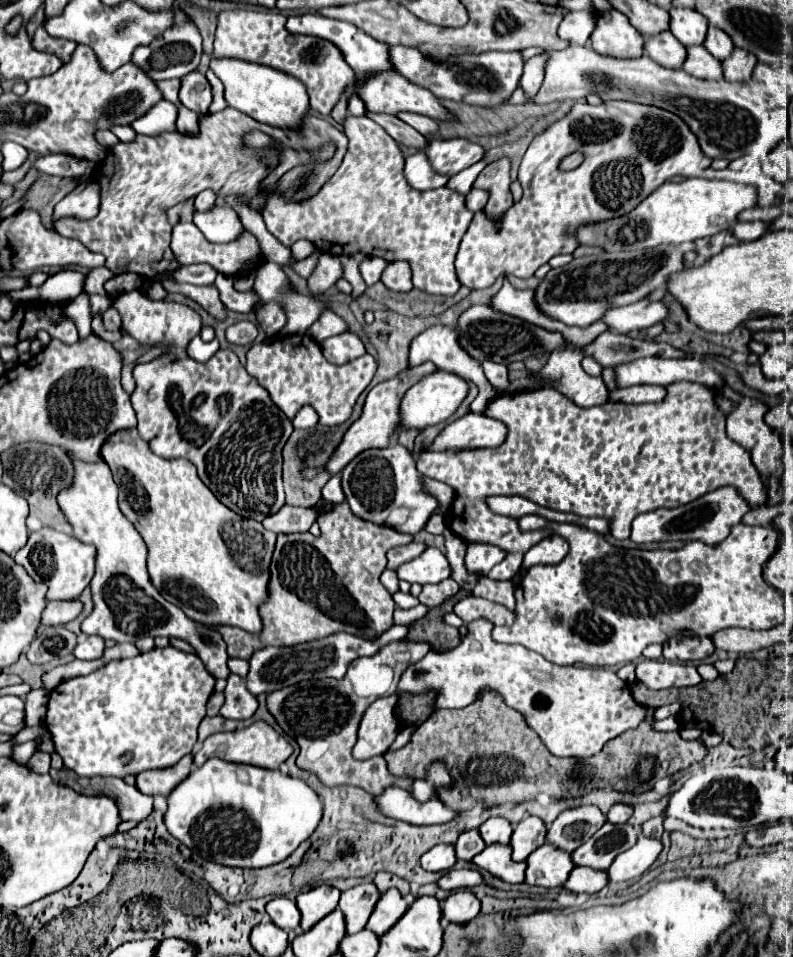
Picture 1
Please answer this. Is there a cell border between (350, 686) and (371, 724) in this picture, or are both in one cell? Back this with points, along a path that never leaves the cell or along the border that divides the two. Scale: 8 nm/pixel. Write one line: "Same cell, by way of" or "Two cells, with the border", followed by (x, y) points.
Two cells, with the border (354, 746), (356, 744), (359, 724), (361, 723), (365, 710), (373, 702), (375, 702), (377, 698), (384, 698), (387, 696)

